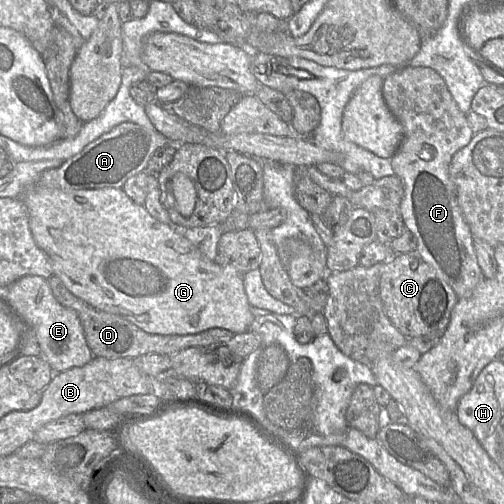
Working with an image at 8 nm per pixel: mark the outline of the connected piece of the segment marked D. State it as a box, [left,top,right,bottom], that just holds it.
[48,275,235,359]

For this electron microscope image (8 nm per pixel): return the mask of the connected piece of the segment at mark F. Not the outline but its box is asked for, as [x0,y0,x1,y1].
[382,65,485,299]

